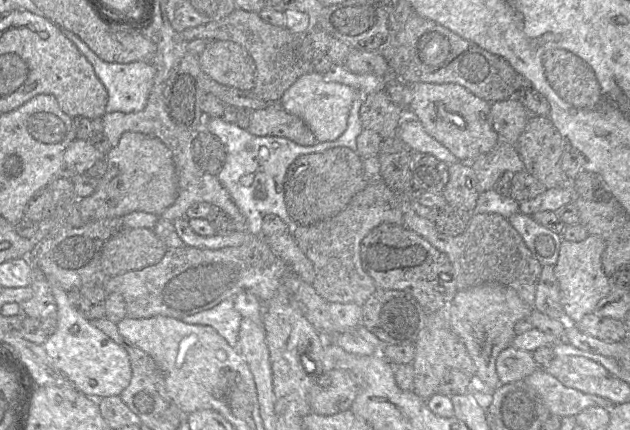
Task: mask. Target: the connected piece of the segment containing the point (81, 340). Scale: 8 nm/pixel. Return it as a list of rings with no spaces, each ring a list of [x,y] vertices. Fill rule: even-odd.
[[[59,286],[50,288],[56,300],[58,324],[54,334],[43,343],[48,358],[84,395],[96,400],[119,396],[132,376],[127,352],[71,305],[67,291]]]

